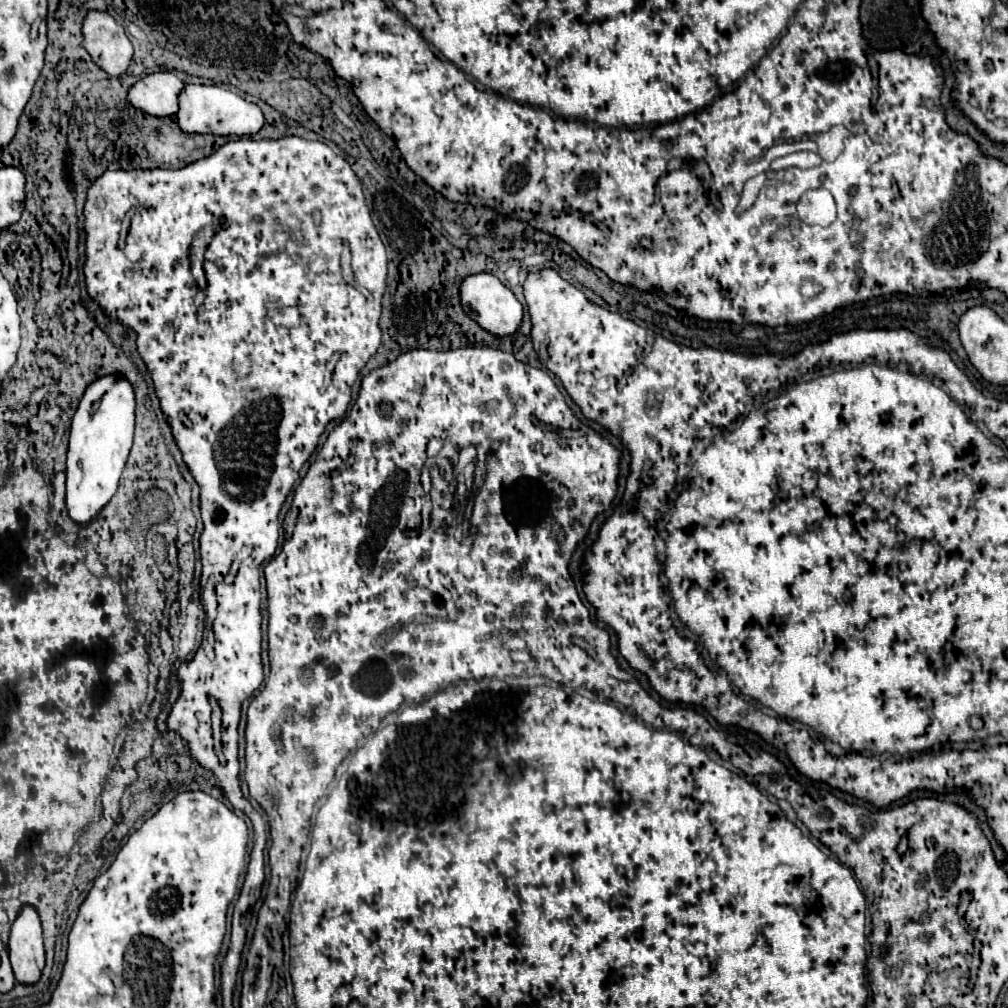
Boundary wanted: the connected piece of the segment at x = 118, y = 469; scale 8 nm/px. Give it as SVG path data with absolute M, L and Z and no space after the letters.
M104 376L92 382L72 418L70 448L66 464L66 508L68 516L88 526L110 502L126 466L134 436L134 388L126 378Z

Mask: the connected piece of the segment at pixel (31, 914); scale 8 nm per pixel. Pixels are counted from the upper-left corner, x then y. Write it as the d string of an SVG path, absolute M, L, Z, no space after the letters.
M24 904L10 930L10 962L16 980L22 984L34 984L40 980L44 968L44 944L42 922L34 906Z

